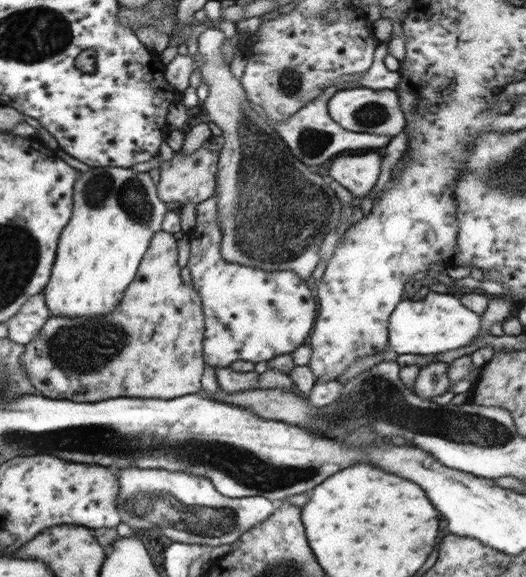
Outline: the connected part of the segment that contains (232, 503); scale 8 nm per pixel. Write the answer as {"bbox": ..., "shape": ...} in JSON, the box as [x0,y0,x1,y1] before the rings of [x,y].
{"bbox":[109,466,277,544],"shape":[[[109,466],[118,479],[118,505],[123,515],[120,523],[134,529],[161,527],[159,533],[173,542],[187,544],[232,544],[248,529],[265,521],[277,508],[275,501],[263,496],[225,497],[216,490],[210,479],[184,471],[166,469],[139,469],[129,466]]]}

